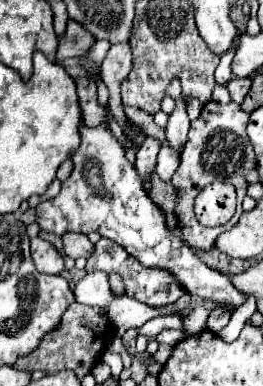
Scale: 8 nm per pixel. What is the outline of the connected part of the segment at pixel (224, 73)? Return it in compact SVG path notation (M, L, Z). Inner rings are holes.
M237 31L237 36L235 38L233 48L221 56L220 65L218 65L218 69L216 69L216 83L220 83L220 85L226 85L230 79L232 79L232 69L231 63L236 54L236 51L240 45L240 37L243 33Z

